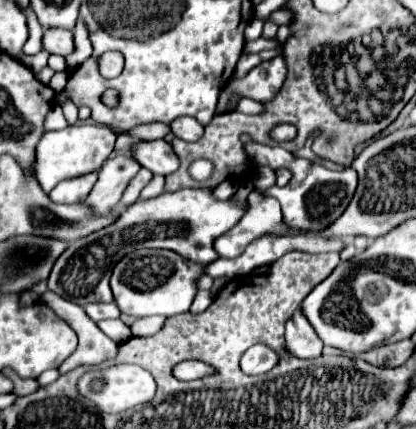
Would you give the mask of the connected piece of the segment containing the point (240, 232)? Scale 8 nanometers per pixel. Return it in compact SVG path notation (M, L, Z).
M253 191L249 193L249 209L243 215L243 219L233 229L223 233L213 247L221 259L233 259L239 257L249 243L269 233L305 235L305 231L289 231L289 227L285 227L277 199Z

